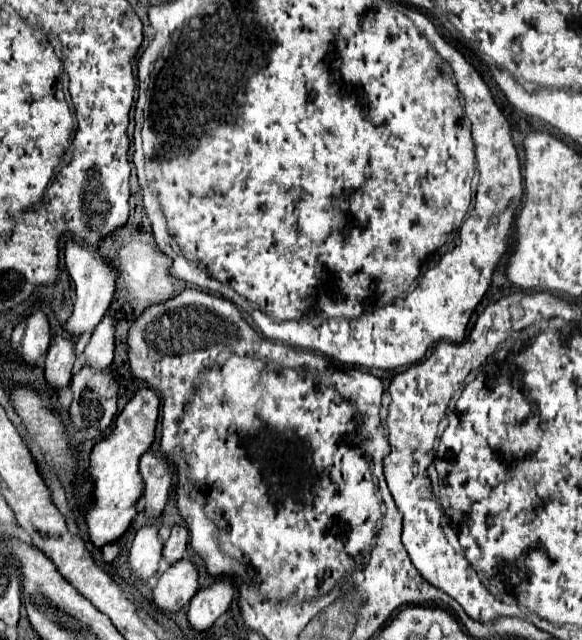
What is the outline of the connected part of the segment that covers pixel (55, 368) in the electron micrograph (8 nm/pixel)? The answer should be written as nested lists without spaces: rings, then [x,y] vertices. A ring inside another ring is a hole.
[[[55,336],[47,350],[45,380],[53,388],[61,390],[71,380],[73,364],[75,364],[75,342],[65,336]]]

